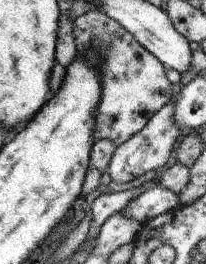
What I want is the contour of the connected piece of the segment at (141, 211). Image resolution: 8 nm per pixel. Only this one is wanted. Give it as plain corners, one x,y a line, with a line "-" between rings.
159,184
155,188
146,190
140,196
132,198
121,212
136,222
145,223
152,220
154,216
170,212
178,207
180,205
178,195

